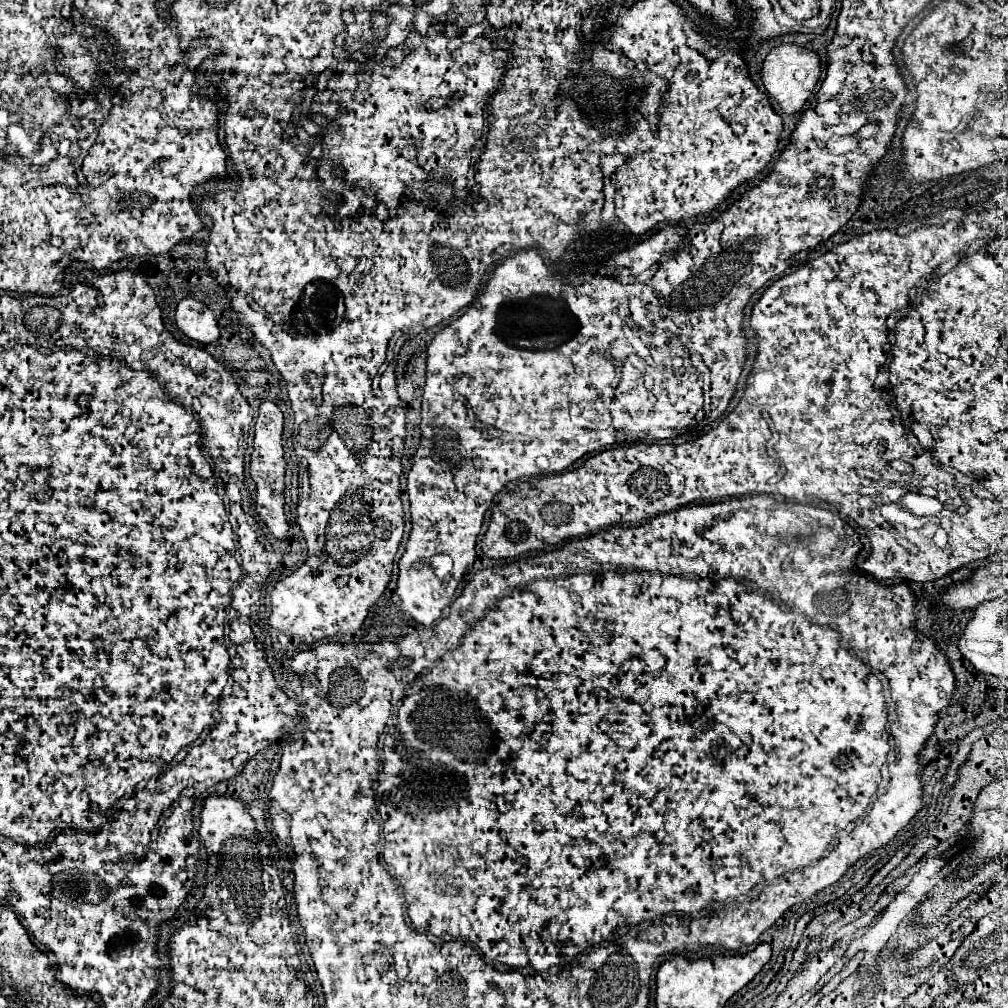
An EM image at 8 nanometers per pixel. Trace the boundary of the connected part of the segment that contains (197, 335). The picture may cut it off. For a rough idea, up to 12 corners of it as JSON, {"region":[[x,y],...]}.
{"region":[[191,297],[179,301],[175,325],[203,345],[219,339],[213,311]]}

